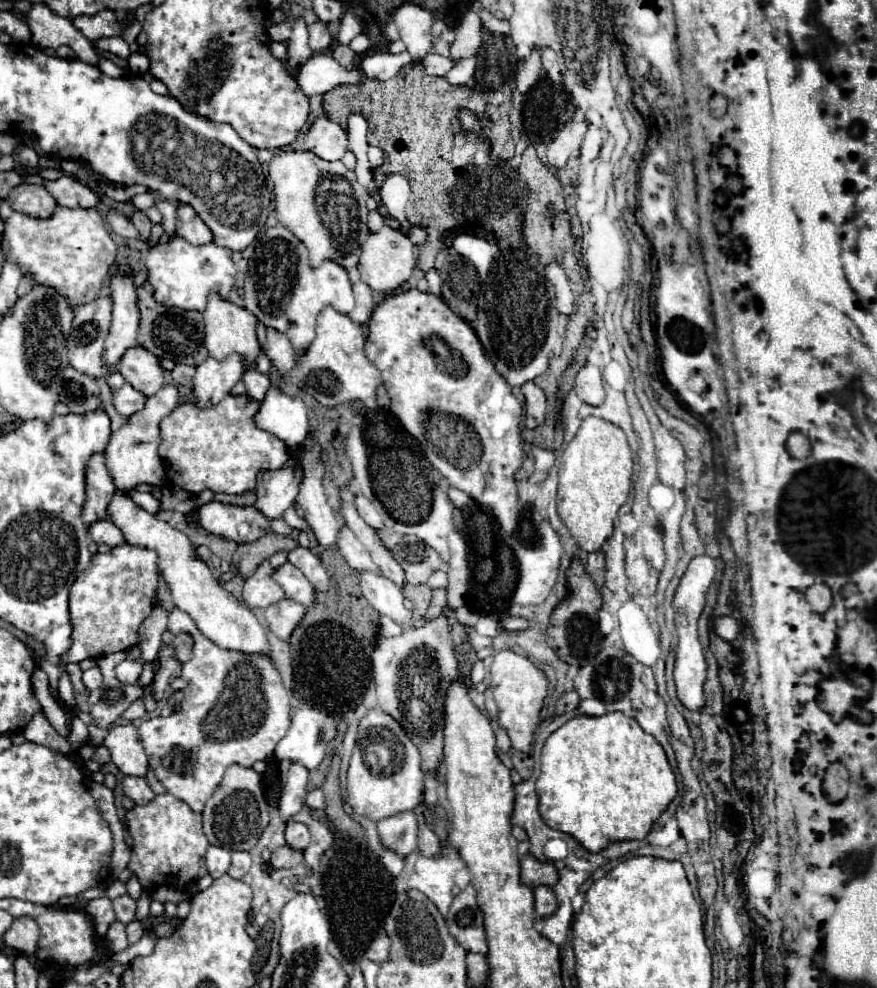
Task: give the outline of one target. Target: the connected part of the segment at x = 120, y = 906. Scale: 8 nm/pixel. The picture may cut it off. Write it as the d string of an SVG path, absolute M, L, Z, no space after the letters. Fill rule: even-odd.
M129 894L115 898L113 908L115 908L117 920L121 920L123 924L129 924L131 920L135 920L135 900Z

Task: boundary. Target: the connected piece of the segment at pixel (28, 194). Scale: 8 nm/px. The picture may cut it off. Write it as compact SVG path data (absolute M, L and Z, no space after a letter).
M19 184L7 196L9 206L15 212L33 216L33 218L49 218L57 206L51 194L37 184Z

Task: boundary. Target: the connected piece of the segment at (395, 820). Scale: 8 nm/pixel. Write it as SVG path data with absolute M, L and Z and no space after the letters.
M401 812L385 818L377 824L381 844L399 856L407 856L417 850L417 818L413 812Z

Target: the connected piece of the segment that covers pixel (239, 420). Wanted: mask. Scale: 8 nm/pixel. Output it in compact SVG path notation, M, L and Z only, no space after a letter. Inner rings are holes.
M227 396L217 406L199 408L197 404L181 404L161 420L159 456L169 464L167 480L191 494L211 488L215 494L239 494L255 490L257 472L261 468L277 470L289 458L287 446L265 430L253 424L253 416L261 402L251 402L249 396Z

